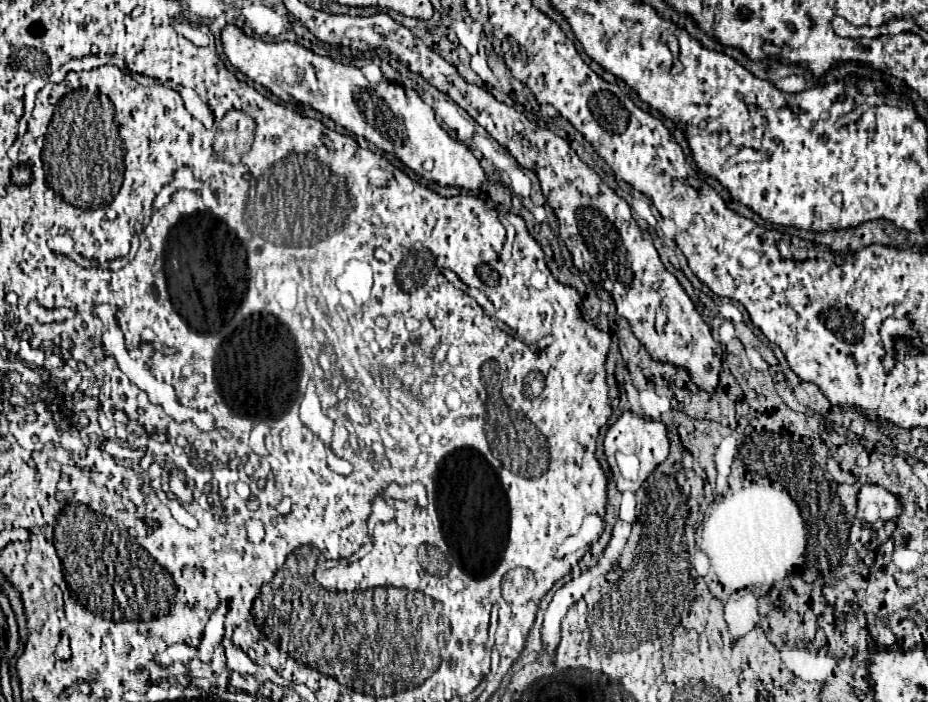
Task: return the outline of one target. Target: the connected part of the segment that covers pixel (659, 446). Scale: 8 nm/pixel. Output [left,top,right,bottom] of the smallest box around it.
[605,411,669,492]

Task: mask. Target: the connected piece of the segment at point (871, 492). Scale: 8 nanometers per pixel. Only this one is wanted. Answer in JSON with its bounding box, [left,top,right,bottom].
[857,485,901,529]

